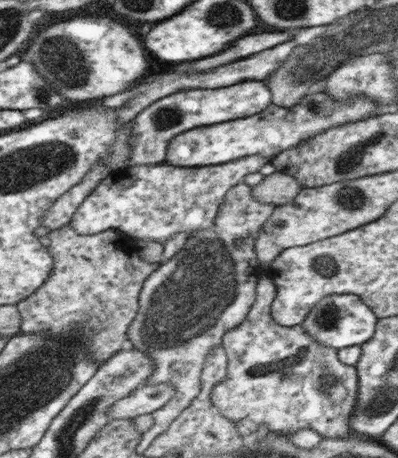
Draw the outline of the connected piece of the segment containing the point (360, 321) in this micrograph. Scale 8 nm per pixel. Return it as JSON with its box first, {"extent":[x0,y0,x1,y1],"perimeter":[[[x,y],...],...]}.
{"extent":[302,294,379,349],"perimeter":[[[355,294],[328,295],[303,320],[302,327],[319,341],[330,348],[342,349],[349,346],[363,345],[373,337],[379,318],[372,309]]]}

